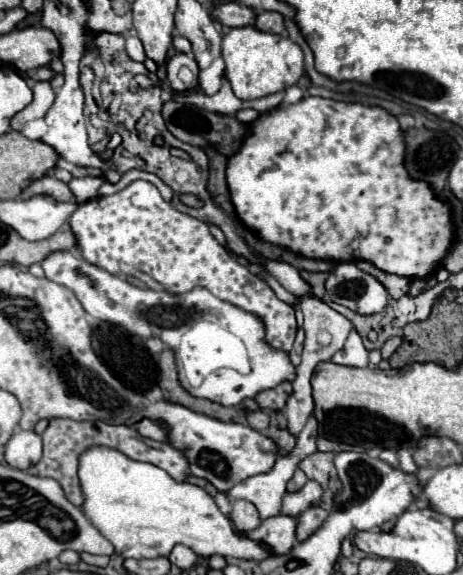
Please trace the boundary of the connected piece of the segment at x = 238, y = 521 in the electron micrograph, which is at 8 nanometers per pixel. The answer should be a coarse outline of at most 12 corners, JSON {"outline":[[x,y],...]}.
{"outline":[[235,501],[231,521],[243,533],[261,525],[249,501]]}

